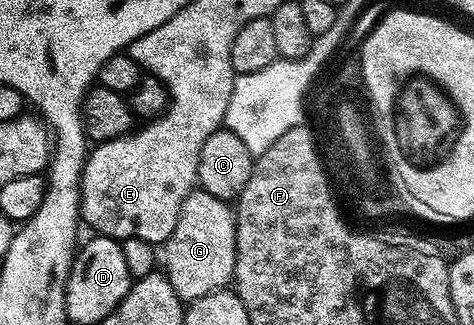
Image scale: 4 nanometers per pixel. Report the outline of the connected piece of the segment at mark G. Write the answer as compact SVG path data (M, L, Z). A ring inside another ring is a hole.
M190 192L188 198L184 198L184 206L180 206L176 230L172 230L164 245L164 271L168 282L172 282L172 290L176 290L184 302L223 291L234 278L235 246L235 209L207 192Z

